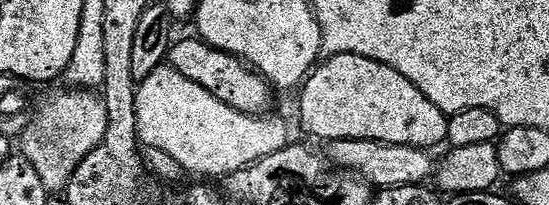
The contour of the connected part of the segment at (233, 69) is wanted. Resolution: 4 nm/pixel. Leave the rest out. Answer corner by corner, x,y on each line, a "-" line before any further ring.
199,38
177,39
168,49
167,63
174,70
178,70
178,74
182,74
182,78
190,78
190,82
198,82
198,86
210,90
210,94
214,94
214,98
226,102
226,106
230,106
234,110
245,112
251,116
259,116
271,109
268,107
272,104
274,92
268,81
259,72
245,64
243,60
210,46
205,40

